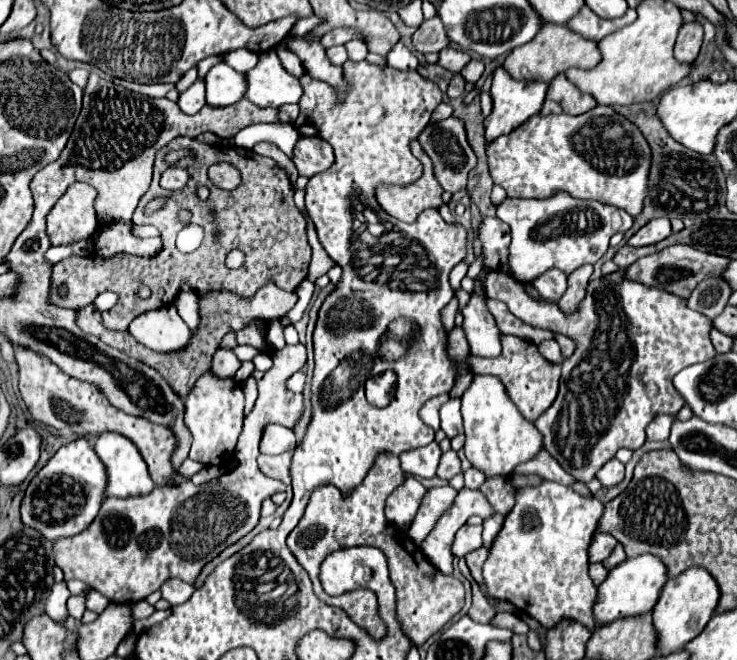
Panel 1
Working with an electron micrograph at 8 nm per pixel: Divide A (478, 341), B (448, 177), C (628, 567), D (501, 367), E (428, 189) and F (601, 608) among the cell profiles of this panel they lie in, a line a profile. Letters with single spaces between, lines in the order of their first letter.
A
B
C F
D
E

